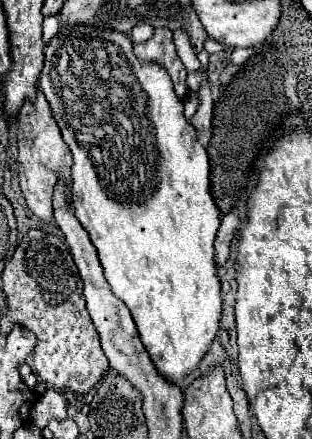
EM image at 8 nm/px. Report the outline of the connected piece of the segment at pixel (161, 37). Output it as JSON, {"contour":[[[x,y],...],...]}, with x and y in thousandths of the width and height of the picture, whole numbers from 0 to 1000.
{"contour":[[[497,66],[490,84],[471,98],[452,103],[426,103],[426,121],[439,125],[439,134],[452,144],[503,144],[516,148],[561,198],[561,212],[574,226],[599,221],[599,157],[580,144],[580,134],[561,121],[561,103],[554,103],[554,75],[542,66]]]}

